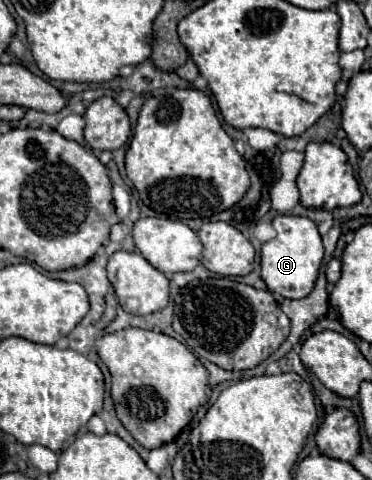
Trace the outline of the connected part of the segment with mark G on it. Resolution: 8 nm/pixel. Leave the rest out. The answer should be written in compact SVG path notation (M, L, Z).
M277 214L273 218L273 228L277 230L277 236L261 248L261 278L271 292L293 300L305 298L313 290L323 262L323 242L317 224L305 216Z

